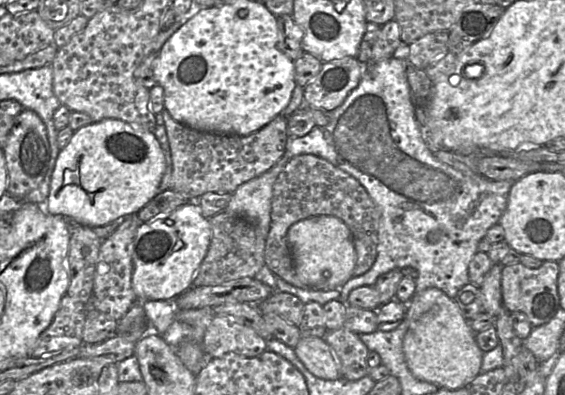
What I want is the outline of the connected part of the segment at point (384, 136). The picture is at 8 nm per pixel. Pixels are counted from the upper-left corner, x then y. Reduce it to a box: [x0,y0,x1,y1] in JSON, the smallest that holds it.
[286,57,515,304]

